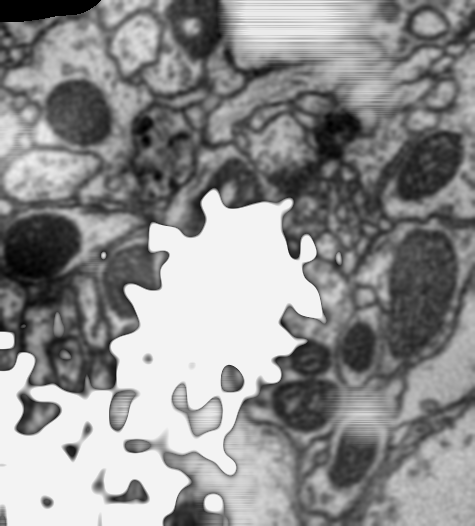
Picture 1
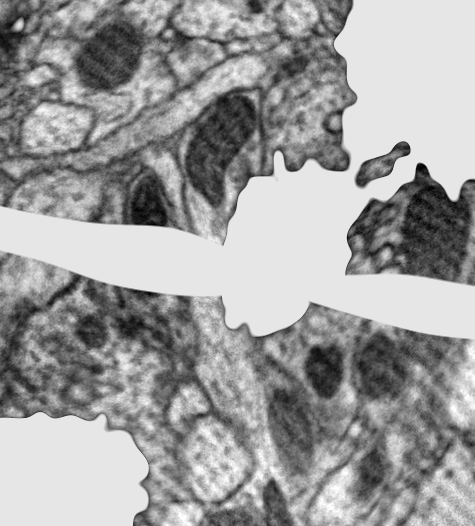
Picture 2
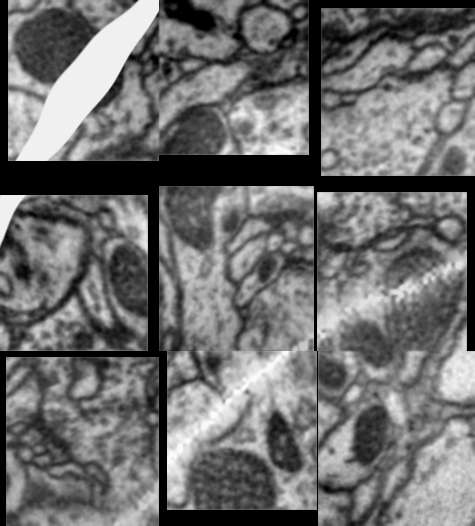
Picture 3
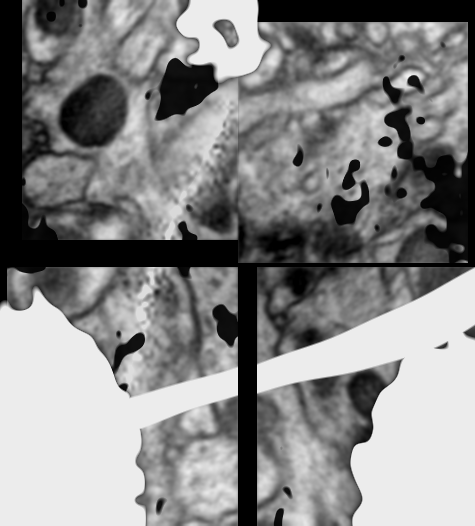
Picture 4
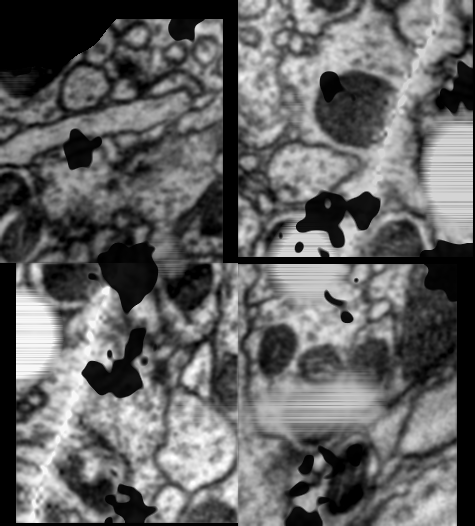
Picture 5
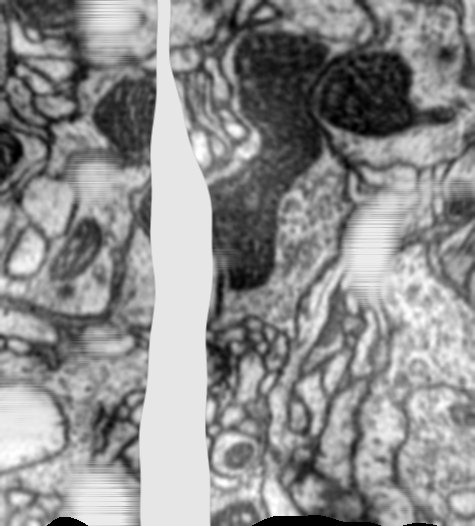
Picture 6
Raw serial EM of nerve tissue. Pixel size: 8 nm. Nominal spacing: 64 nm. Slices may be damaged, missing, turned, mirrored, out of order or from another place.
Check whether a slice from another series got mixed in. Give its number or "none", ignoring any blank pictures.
6

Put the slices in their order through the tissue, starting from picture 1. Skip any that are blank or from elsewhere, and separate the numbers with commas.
1, 5, 4, 3, 2

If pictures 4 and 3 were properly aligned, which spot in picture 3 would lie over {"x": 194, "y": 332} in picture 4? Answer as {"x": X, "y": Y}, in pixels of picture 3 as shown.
{"x": 177, "y": 331}

